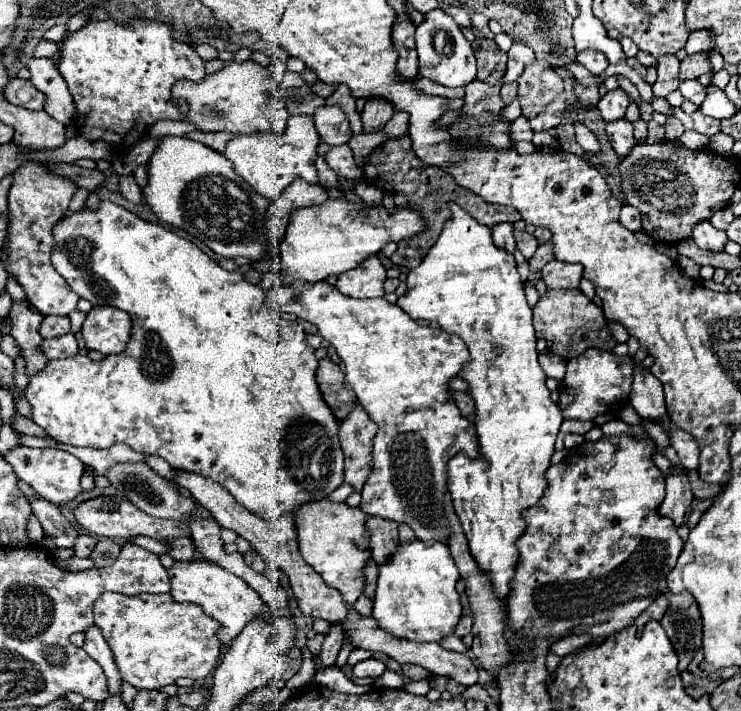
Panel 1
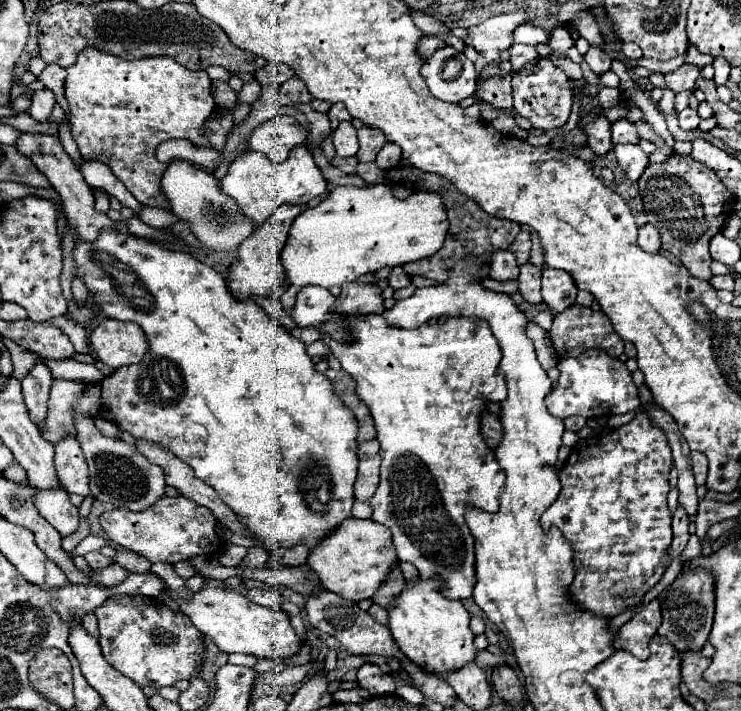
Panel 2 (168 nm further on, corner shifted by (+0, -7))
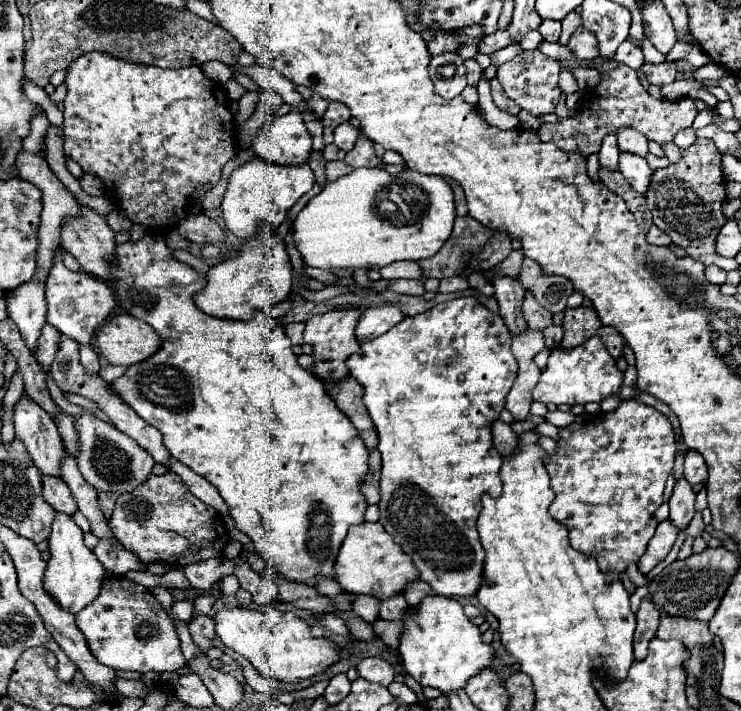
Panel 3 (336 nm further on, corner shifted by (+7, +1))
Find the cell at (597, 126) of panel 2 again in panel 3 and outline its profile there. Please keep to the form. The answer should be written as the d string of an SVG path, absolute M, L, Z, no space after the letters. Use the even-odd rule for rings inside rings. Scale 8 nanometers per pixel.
M614 133L606 135L602 141L602 147L600 147L600 153L598 153L600 165L608 167L608 169L618 169L618 153L620 153L620 149L616 143L616 135Z

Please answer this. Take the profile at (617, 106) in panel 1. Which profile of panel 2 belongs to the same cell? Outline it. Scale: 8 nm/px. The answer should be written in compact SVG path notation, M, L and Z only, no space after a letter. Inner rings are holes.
M619 119L611 125L611 131L613 131L613 143L639 143L641 137L635 129L633 123L629 123L627 119Z

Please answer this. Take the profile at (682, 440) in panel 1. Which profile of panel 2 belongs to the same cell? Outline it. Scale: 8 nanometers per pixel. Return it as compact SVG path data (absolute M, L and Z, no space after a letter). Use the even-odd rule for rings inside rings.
M693 451L691 453L691 463L693 463L693 475L695 475L695 481L697 485L705 485L705 479L707 479L707 457L699 451Z

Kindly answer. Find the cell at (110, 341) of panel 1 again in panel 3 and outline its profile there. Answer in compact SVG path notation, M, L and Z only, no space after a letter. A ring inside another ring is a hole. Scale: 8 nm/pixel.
M118 313L98 329L96 345L112 365L128 367L150 357L160 347L160 339L148 323Z

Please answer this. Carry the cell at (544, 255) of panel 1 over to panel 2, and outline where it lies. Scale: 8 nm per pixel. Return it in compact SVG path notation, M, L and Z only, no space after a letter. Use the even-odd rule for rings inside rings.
M527 263L521 265L521 275L519 275L519 293L527 303L541 303L541 269Z

